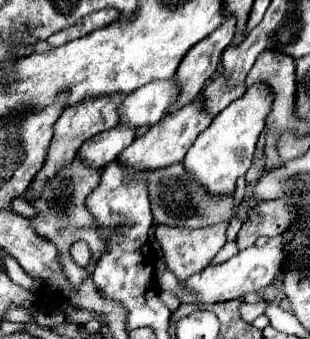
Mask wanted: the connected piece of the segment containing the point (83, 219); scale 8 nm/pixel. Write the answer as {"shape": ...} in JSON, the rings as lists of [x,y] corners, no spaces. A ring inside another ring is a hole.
{"shape":[[[75,159],[65,171],[57,173],[57,177],[49,181],[49,187],[45,187],[43,195],[33,203],[39,209],[39,215],[31,219],[33,227],[37,229],[37,233],[41,233],[41,237],[49,237],[49,241],[55,241],[61,253],[61,265],[65,265],[65,275],[69,277],[69,281],[73,281],[73,285],[77,285],[77,281],[83,281],[87,275],[93,273],[97,257],[101,257],[101,253],[105,251],[105,241],[97,237],[97,229],[93,229],[93,221],[89,221],[89,213],[85,213],[85,197],[99,185],[99,177],[101,173],[97,169],[85,169]],[[75,241],[85,241],[89,245],[91,259],[85,269],[81,269],[69,253],[69,247]]]}

